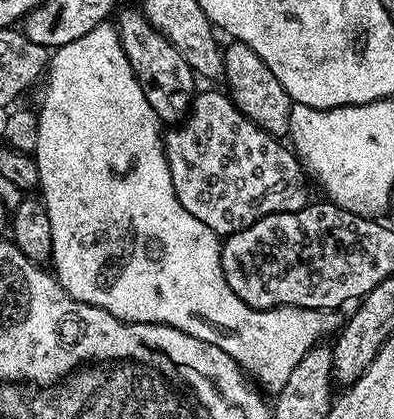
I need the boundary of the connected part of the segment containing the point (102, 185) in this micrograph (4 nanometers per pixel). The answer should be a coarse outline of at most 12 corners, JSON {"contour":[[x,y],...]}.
{"contour":[[114,24],[58,46],[33,154],[74,301],[281,391],[335,311],[257,310],[177,199]]}

